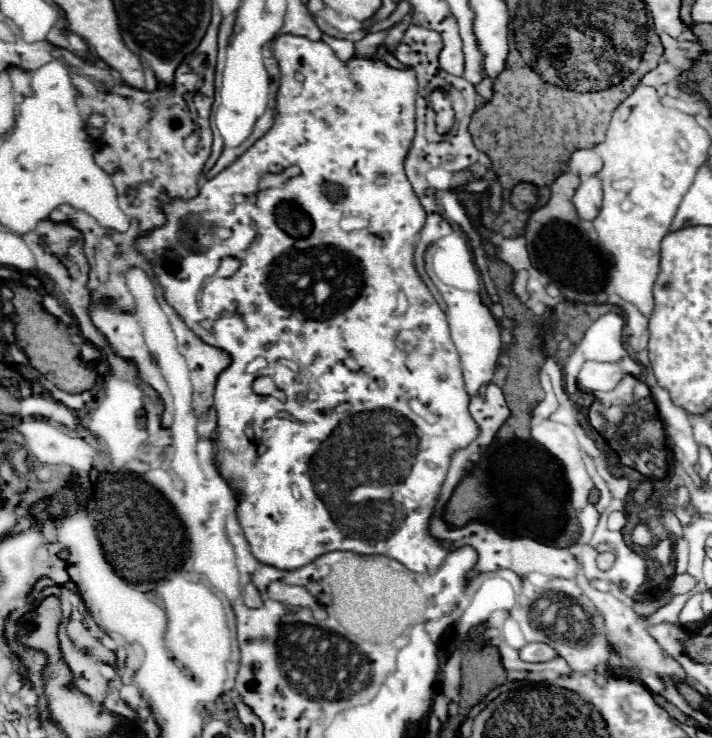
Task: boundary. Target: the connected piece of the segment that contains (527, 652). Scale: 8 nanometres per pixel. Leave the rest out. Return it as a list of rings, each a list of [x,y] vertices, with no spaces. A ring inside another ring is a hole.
[[[534,642],[534,644],[526,644],[522,650],[520,650],[520,658],[524,662],[548,662],[556,656],[556,652],[548,646],[548,644],[540,644],[540,642]]]

